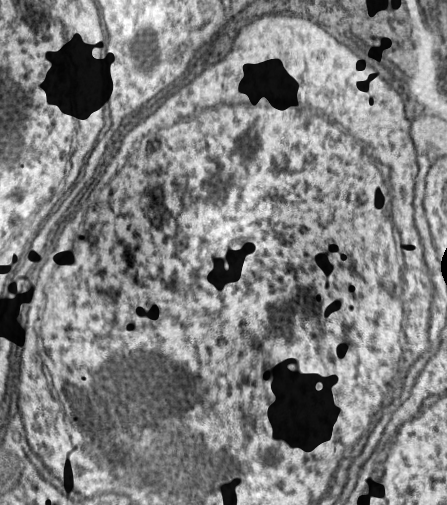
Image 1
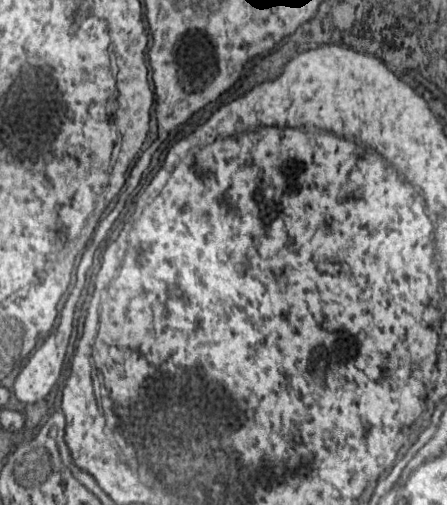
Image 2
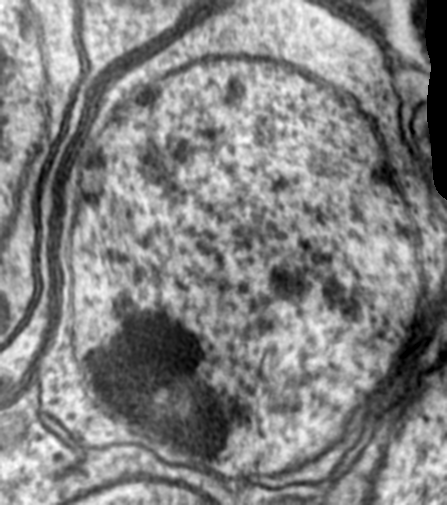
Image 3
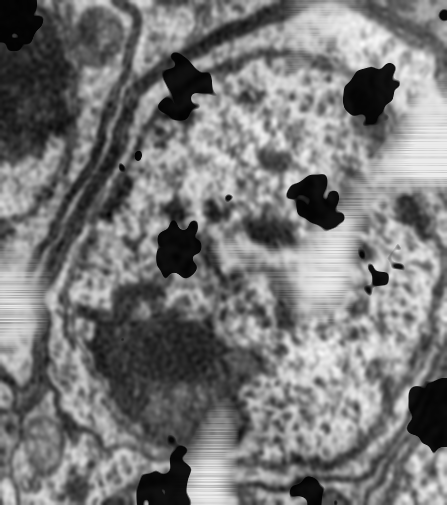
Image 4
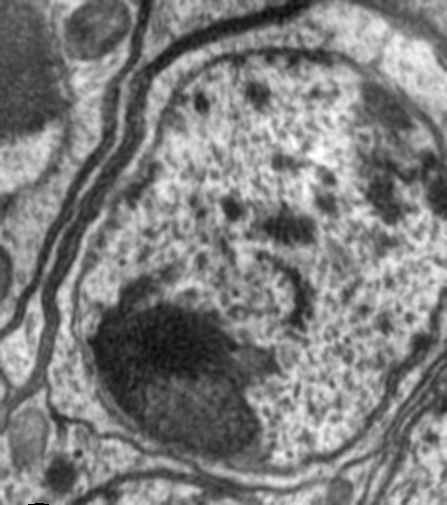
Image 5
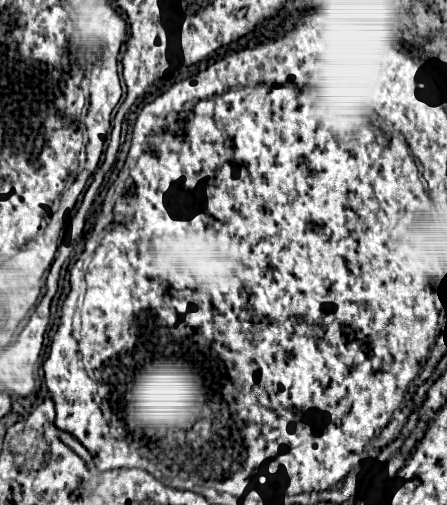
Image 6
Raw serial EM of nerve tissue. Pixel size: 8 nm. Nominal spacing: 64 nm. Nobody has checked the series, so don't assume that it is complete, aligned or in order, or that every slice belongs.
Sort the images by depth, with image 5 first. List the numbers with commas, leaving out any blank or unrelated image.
5, 4, 6, 3, 1, 2

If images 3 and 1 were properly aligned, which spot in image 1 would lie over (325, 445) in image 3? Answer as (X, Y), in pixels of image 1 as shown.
(319, 496)

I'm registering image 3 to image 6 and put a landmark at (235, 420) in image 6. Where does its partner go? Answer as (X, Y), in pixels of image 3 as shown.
(212, 395)

